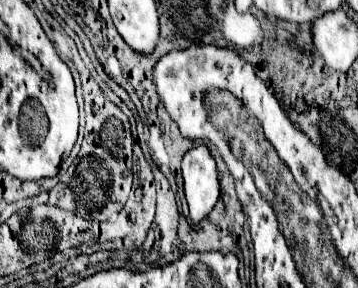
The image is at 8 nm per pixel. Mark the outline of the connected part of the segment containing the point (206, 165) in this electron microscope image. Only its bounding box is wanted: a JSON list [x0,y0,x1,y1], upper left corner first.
[181,145,219,223]

